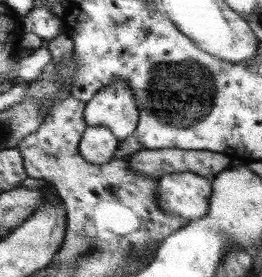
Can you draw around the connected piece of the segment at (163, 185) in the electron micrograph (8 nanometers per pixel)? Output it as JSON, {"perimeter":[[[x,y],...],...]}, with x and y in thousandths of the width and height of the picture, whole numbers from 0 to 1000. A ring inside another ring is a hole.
{"perimeter":[[[725,617],[641,625],[603,646],[595,722],[626,765],[763,794],[798,755],[809,657]]]}

